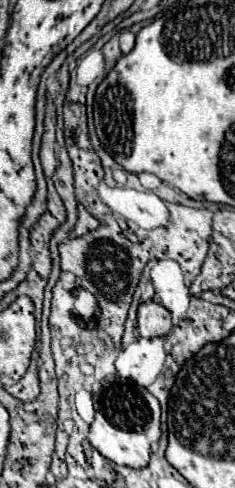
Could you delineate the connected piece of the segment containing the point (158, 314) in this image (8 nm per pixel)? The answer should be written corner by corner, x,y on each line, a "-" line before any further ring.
155,300
141,302
137,310
137,330
139,336
145,338
167,336
171,330
171,312

